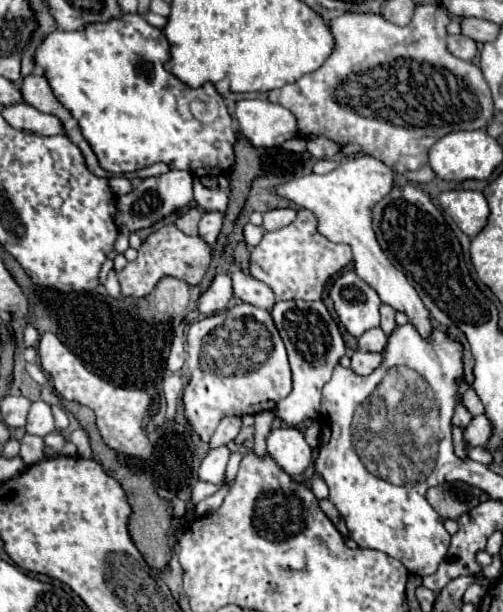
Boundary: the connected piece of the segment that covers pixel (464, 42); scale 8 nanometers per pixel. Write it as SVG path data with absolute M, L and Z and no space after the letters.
M464 34L448 36L448 38L446 38L446 44L448 44L448 50L450 50L456 58L472 60L474 54L476 54L476 42L472 42L472 38L468 38L468 36L464 36Z

